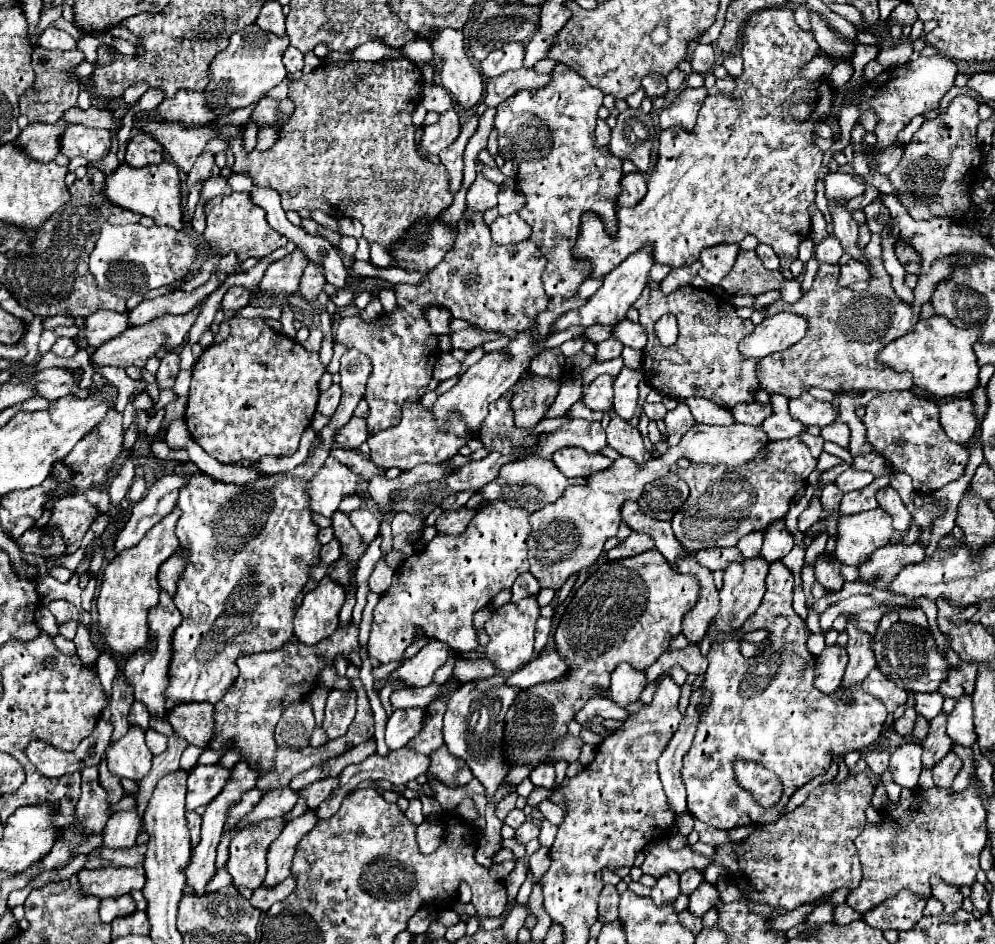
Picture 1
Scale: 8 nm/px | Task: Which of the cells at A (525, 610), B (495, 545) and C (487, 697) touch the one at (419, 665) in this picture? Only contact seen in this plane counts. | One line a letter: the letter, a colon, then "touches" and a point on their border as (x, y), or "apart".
A: apart
B: touches (442, 641)
C: apart

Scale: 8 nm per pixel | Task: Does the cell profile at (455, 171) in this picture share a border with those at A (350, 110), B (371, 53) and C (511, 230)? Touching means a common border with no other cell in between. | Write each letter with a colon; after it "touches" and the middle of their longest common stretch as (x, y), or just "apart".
A: touches (448, 178)
B: apart
C: apart

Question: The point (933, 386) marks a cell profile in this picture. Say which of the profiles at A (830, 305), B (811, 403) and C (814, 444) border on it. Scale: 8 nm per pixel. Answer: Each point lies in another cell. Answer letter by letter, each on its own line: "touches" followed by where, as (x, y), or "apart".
A: touches (890, 366)
B: apart
C: apart

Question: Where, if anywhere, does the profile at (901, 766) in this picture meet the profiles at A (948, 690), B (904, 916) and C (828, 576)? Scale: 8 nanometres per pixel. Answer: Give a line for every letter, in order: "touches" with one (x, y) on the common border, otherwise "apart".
A: apart
B: apart
C: apart

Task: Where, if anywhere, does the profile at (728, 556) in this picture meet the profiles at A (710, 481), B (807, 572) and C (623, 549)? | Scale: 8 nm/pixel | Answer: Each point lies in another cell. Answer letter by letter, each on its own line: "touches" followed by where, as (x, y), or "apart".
A: touches (716, 546)
B: apart
C: apart

